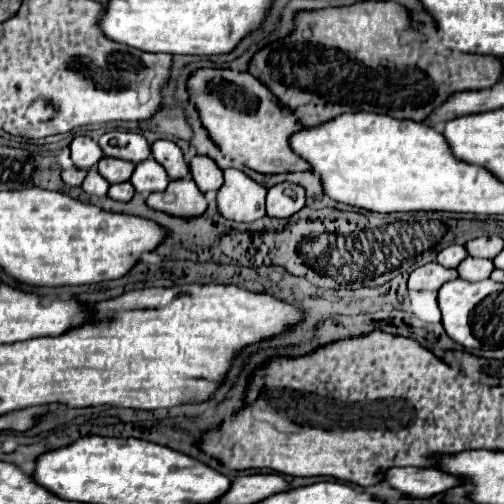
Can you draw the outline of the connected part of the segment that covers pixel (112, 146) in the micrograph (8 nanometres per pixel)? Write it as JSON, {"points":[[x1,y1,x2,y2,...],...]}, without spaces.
{"points":[[119,130,105,132,99,138,99,146,105,156,123,158,133,164,139,164,151,156,147,140,137,132,119,132]]}

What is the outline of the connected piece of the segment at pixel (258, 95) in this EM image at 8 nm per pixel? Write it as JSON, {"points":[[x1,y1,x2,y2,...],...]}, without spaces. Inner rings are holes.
{"points":[[205,68,197,70,197,74,189,78,187,88,199,110,201,122,209,130,209,136,229,160,263,174,311,170,311,164,291,152,289,146,291,134,303,130,305,126,297,120,297,114,279,104,275,94,255,76]]}

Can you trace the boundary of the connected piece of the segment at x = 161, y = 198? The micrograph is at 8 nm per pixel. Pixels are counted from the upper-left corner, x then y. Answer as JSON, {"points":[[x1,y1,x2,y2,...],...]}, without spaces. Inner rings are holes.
{"points":[[191,178,171,180,167,190,153,192,147,198,147,204,153,210,167,212,171,216,201,216,207,210,207,200,203,192]]}

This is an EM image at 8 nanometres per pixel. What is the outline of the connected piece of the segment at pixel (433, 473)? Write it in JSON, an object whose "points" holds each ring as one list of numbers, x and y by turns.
{"points":[[391,468,385,482,417,498,431,498,459,486,459,480,455,480,455,476,439,472,439,468]]}

